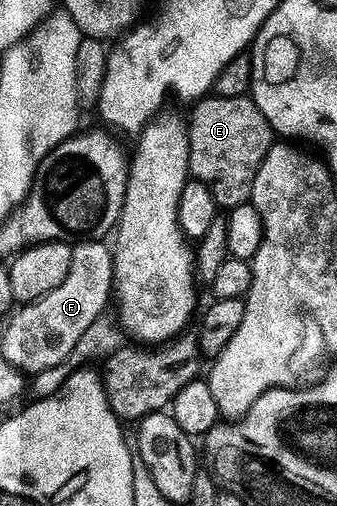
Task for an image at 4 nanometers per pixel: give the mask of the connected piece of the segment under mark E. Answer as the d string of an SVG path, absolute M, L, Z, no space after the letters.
M206 94L192 105L193 113L187 116L189 133L189 174L192 179L203 182L215 198L218 209L228 210L240 204L250 203L255 186L255 174L267 154L269 147L275 143L273 127L263 118L259 106L255 106L252 95L223 97Z

